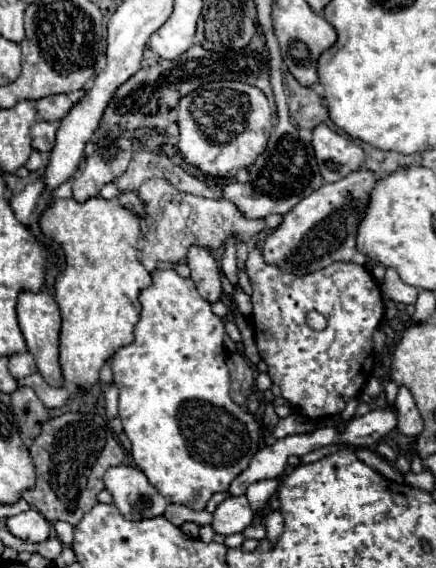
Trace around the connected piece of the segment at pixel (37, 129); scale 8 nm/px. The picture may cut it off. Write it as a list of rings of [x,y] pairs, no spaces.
[[[37,121],[37,123],[33,125],[33,129],[31,129],[33,149],[37,149],[37,151],[49,151],[49,149],[53,149],[55,133],[57,133],[57,125],[55,125],[55,123]]]

